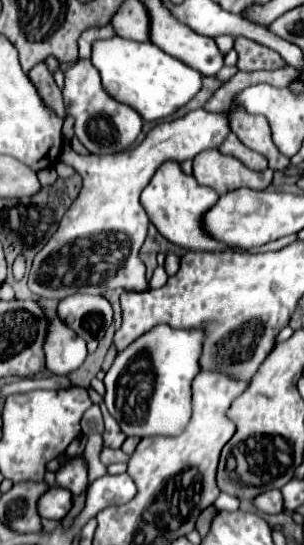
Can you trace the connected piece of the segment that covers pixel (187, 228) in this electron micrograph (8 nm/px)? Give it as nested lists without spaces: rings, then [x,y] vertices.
[[[165,164],[155,172],[151,182],[141,194],[141,202],[147,208],[147,214],[151,216],[151,222],[155,228],[175,246],[193,250],[193,252],[227,252],[233,250],[225,242],[213,238],[205,226],[203,226],[203,216],[217,204],[219,194],[213,188],[199,186],[193,176],[187,176],[181,172],[179,164]]]

